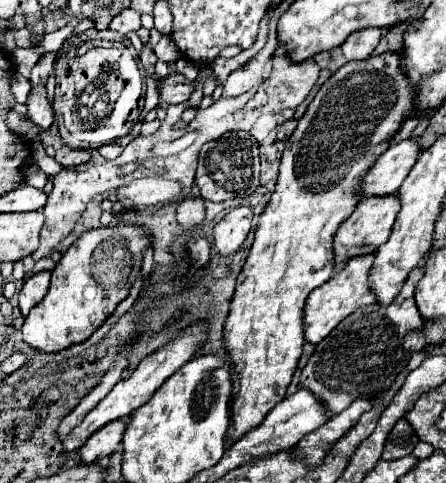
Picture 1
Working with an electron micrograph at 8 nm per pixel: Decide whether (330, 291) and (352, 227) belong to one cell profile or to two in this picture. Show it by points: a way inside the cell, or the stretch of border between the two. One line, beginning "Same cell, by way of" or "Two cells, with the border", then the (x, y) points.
Two cells, with the border (338, 269), (343, 268), (343, 266), (346, 265), (348, 261), (350, 261), (350, 259), (363, 257), (364, 255), (370, 253), (375, 254)

